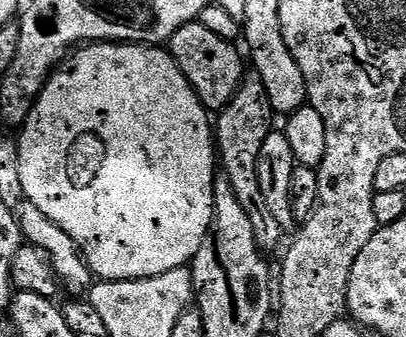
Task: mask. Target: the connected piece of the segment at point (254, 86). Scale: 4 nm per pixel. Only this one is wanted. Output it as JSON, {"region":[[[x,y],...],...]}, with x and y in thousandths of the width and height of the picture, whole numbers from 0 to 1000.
{"region":[[[618,214],[601,228],[589,270],[552,326],[537,329],[534,350],[539,365],[527,365],[525,418],[534,436],[534,481],[544,496],[547,525],[574,546],[574,570],[623,665],[631,709],[648,724],[667,718],[677,706],[682,674],[672,629],[663,629],[663,605],[653,605],[653,570],[643,570],[638,466],[643,427],[653,427],[653,415],[670,398],[667,359],[680,359],[682,341],[667,323],[653,249],[643,249],[635,220]]]}

